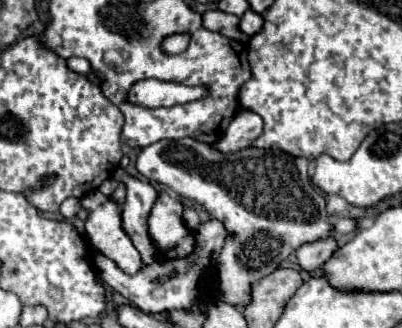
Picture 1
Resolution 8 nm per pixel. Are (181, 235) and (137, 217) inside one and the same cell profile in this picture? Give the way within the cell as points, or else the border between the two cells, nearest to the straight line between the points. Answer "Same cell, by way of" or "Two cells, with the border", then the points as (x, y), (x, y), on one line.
Two cells, with the border (159, 192), (157, 201), (148, 219), (148, 231), (155, 246), (158, 248), (159, 256)

